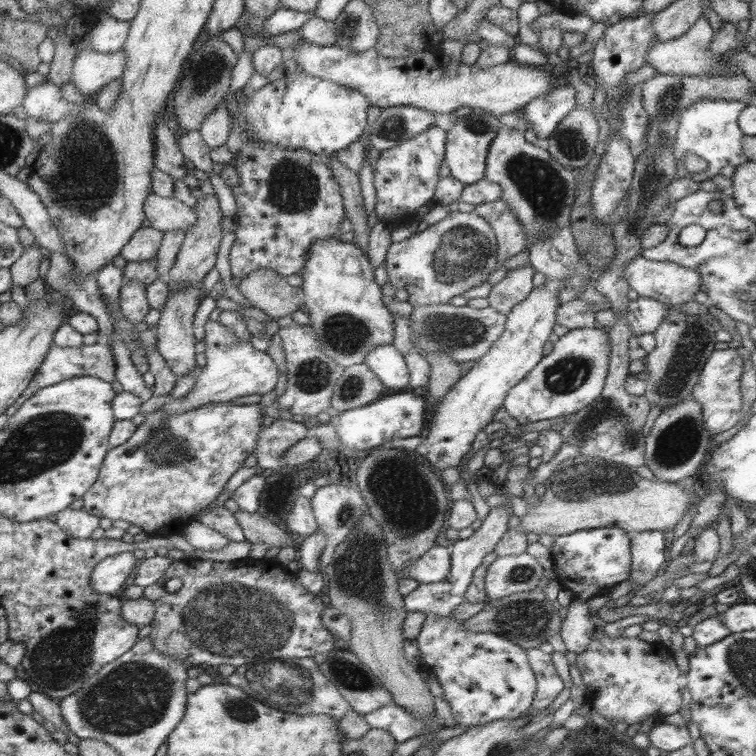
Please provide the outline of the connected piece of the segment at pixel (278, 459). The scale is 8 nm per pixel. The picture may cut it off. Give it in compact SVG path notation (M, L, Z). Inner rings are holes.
M275 419L269 427L259 431L254 452L260 472L275 472L284 467L283 453L296 442L308 436L307 428L300 422Z

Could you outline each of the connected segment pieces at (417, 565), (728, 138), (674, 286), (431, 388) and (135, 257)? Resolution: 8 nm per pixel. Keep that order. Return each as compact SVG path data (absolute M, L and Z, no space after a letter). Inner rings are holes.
M434 544L425 554L421 554L415 562L409 562L396 578L411 578L417 583L439 582L451 568L452 547L443 547Z
M703 98L689 105L681 117L675 134L675 143L673 143L674 158L677 161L675 170L676 178L688 178L697 182L711 179L715 174L719 174L719 169L725 166L737 167L739 164L745 164L747 158L742 152L742 139L744 135L739 129L737 120L739 114L747 106L743 102L727 102L722 99ZM687 154L695 154L707 162L707 170L701 172L689 172L681 164L681 159Z
M639 255L625 267L624 273L632 295L645 296L645 298L652 298L667 305L680 305L683 302L694 300L693 295L700 290L699 273L669 261L647 260Z
M437 351L422 354L430 366L425 392L434 401L441 400L461 376L463 366L453 362L447 355L447 353Z
M139 228L122 246L121 256L129 262L141 262L153 259L158 251L163 233L153 228Z

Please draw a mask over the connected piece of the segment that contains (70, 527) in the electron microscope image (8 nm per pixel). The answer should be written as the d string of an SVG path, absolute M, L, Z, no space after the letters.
M79 505L60 510L55 517L55 524L73 538L89 538L89 534L98 527L99 517L89 514Z

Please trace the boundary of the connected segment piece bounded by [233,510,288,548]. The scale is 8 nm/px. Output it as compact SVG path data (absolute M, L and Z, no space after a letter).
M239 510L233 514L242 528L245 541L251 544L262 542L268 548L272 546L286 546L288 535L276 524L269 522L257 513Z

